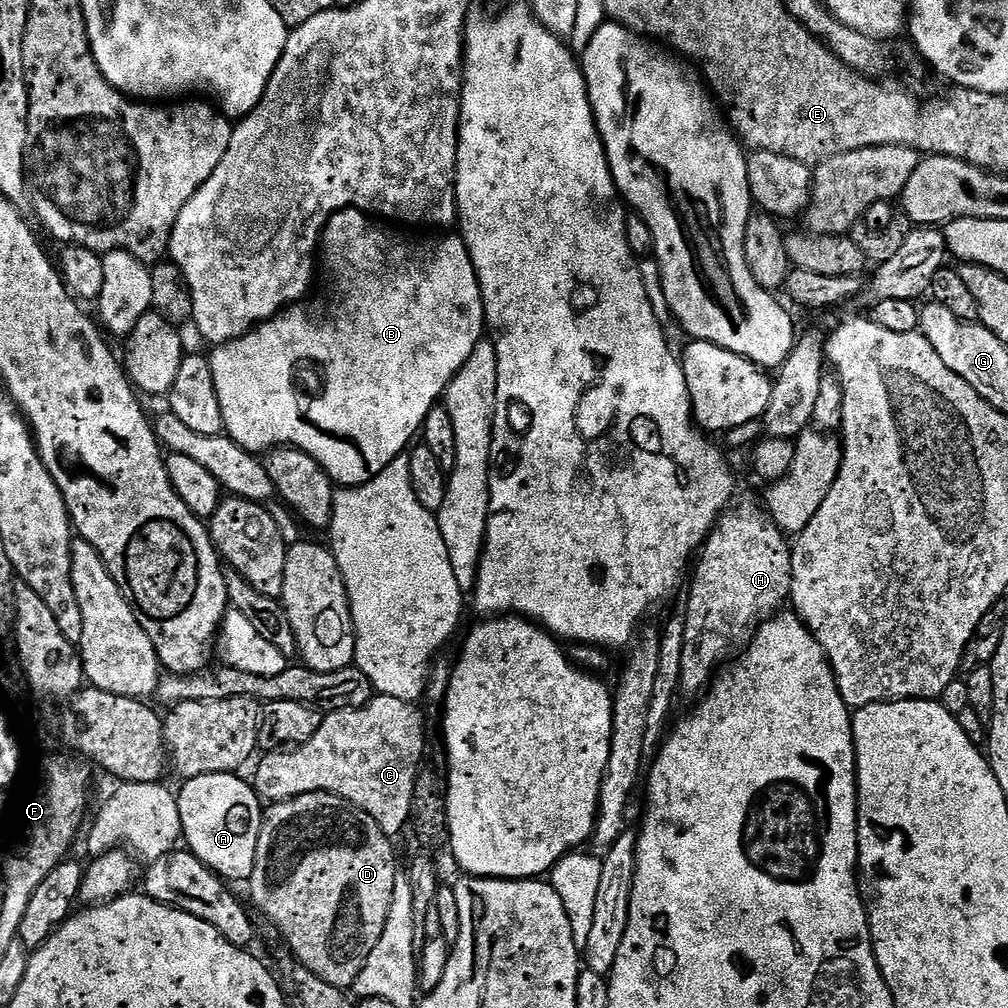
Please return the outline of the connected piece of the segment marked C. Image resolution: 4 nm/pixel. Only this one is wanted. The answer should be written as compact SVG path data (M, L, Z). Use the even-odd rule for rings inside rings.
M373 695L372 701L361 708L347 708L341 712L329 712L325 715L322 726L318 726L318 734L314 734L314 738L310 738L305 744L293 747L291 750L268 750L264 757L259 757L260 765L256 768L256 780L254 779L254 787L257 796L264 802L279 802L281 800L289 800L290 798L298 798L302 794L310 794L311 792L326 792L329 796L339 798L341 801L347 802L352 808L360 808L366 814L370 814L370 818L374 818L374 822L378 822L378 826L390 838L396 838L396 835L409 827L412 819L412 803L414 802L414 786L416 779L420 773L424 760L424 716L419 712L420 709L415 703L410 701L402 701L401 698L388 697L383 695Z

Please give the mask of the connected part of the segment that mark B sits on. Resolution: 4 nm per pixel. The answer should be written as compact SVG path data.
M343 208L342 210L335 212L332 217L328 219L328 225L324 228L324 235L320 237L318 252L318 260L322 265L322 268L324 264L324 284L328 287L328 293L326 293L321 300L309 299L307 302L289 304L288 307L285 308L284 311L278 313L277 316L271 316L268 320L259 321L252 331L245 332L244 335L237 338L237 340L228 340L224 344L215 345L215 347L211 349L210 359L212 362L212 369L214 370L214 386L218 390L218 402L222 406L224 432L232 437L235 444L240 444L244 449L253 454L264 454L269 450L275 450L281 446L301 448L306 454L313 456L319 464L328 471L328 475L332 477L337 485L351 486L370 482L372 478L380 474L382 470L385 470L386 466L390 466L396 458L404 454L409 445L417 439L418 433L423 429L424 423L426 422L426 414L430 414L430 410L441 403L444 392L448 388L448 384L458 374L458 370L462 370L462 366L466 366L466 358L470 358L470 354L474 354L474 346L478 346L478 342L485 335L484 299L480 293L478 274L474 270L474 262L470 258L470 250L468 249L463 236L459 234L453 234L453 236L444 236L448 234L432 234L436 236L403 236L398 229L391 228L391 226L396 227L391 223L385 222L383 219L377 218L375 215L365 212L362 208Z

